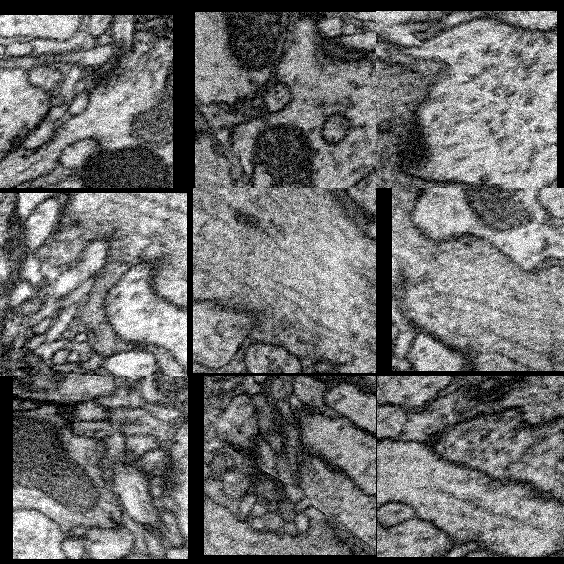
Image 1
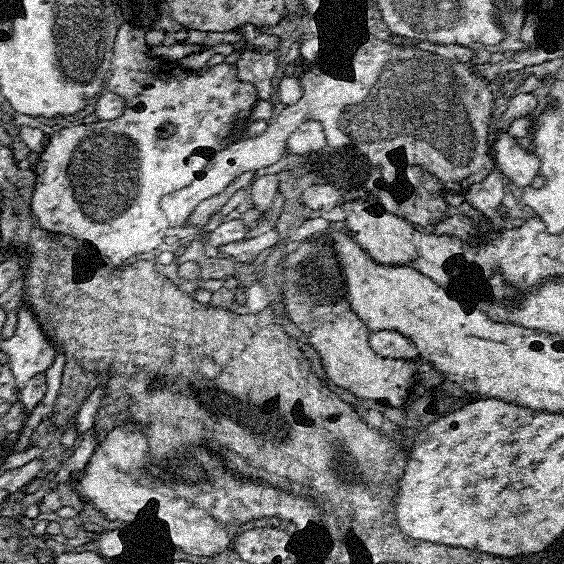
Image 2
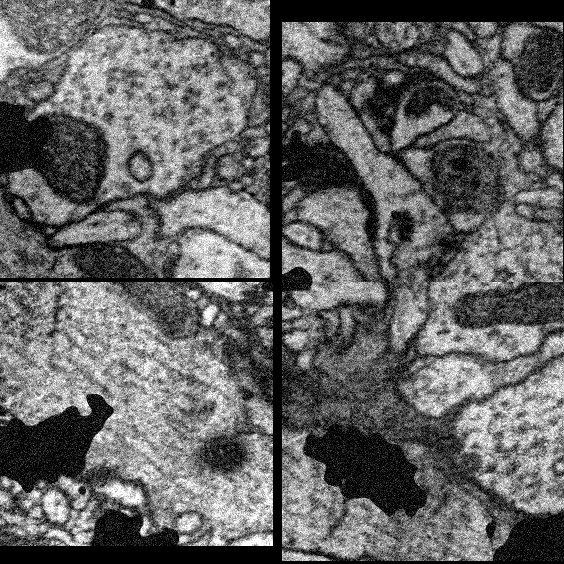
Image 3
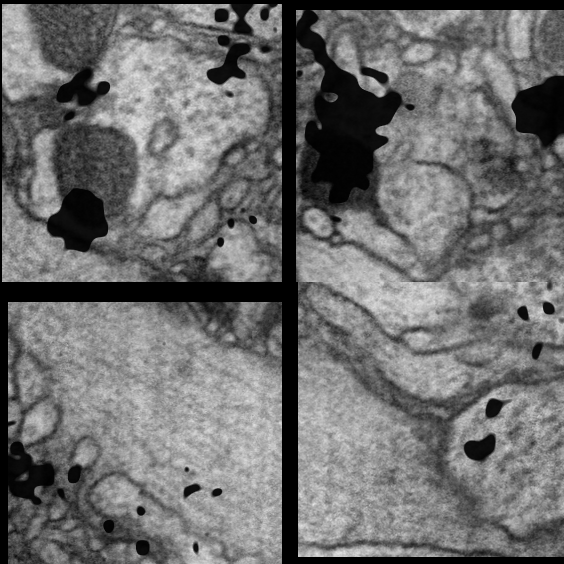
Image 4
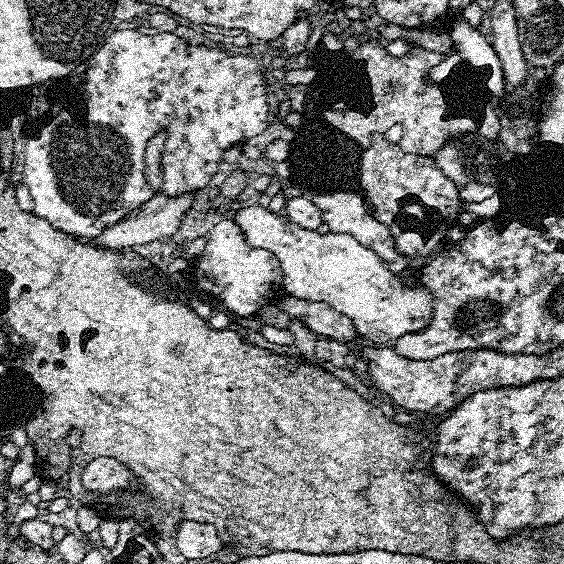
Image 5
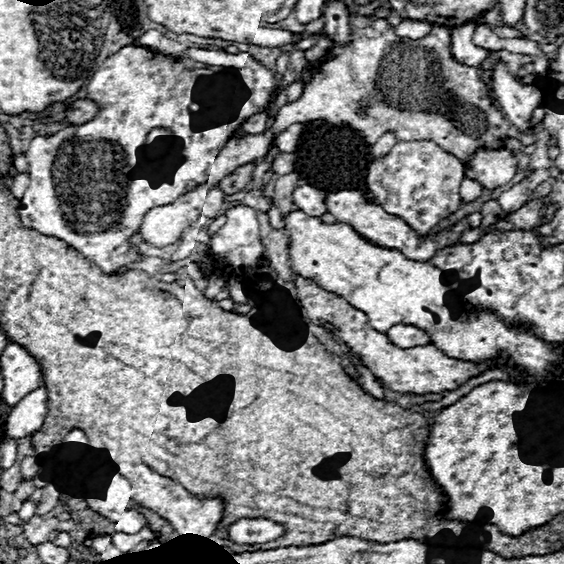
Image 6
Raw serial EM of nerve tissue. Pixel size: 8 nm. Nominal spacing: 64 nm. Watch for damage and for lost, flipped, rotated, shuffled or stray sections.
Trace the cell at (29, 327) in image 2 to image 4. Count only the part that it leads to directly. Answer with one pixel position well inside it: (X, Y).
(30, 376)

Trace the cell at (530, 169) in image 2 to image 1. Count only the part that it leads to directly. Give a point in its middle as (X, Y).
(135, 500)

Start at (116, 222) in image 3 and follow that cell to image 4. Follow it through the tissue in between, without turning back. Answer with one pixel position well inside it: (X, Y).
(167, 218)

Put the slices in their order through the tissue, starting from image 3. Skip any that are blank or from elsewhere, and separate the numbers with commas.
3, 5, 4, 6, 1, 2

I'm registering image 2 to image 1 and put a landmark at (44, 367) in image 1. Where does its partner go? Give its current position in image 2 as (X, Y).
(26, 539)

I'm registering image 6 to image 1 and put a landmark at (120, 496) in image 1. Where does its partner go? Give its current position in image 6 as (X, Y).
(510, 119)

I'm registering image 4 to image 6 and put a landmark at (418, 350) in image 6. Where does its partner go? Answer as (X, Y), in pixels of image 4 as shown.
(428, 355)

